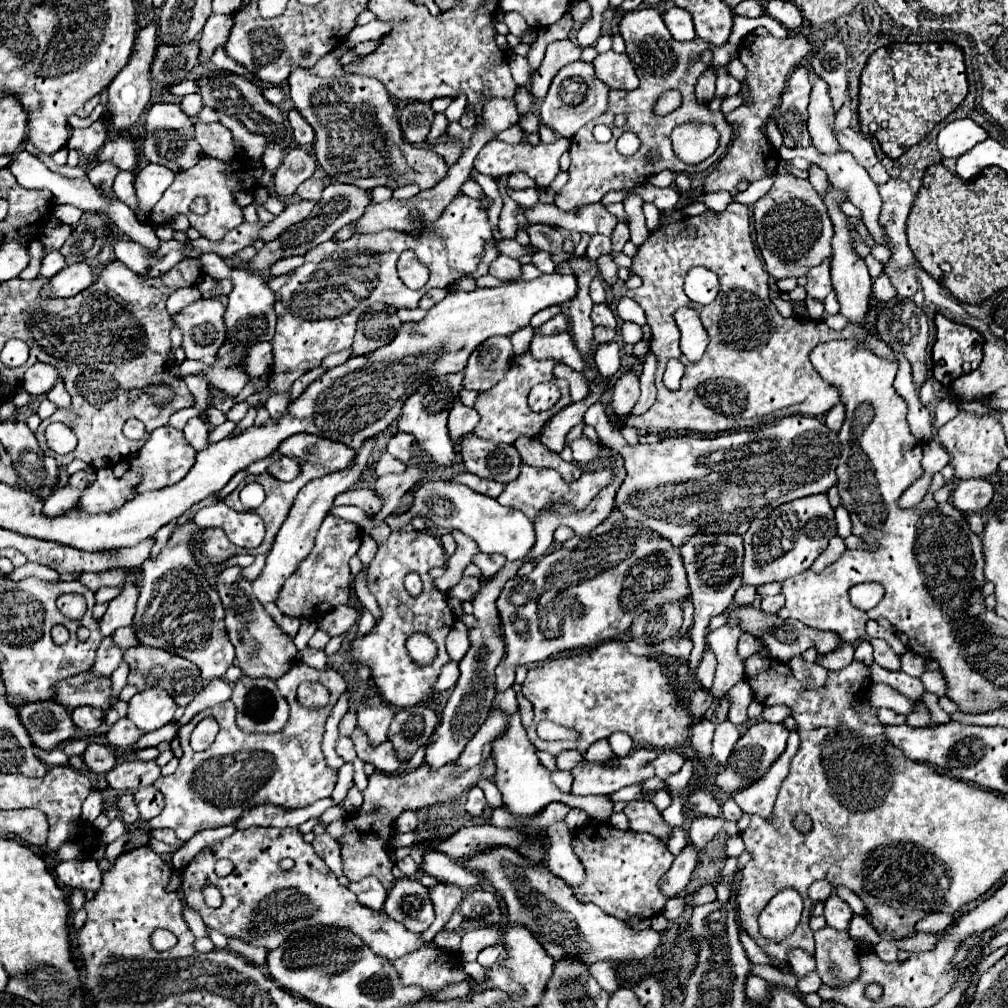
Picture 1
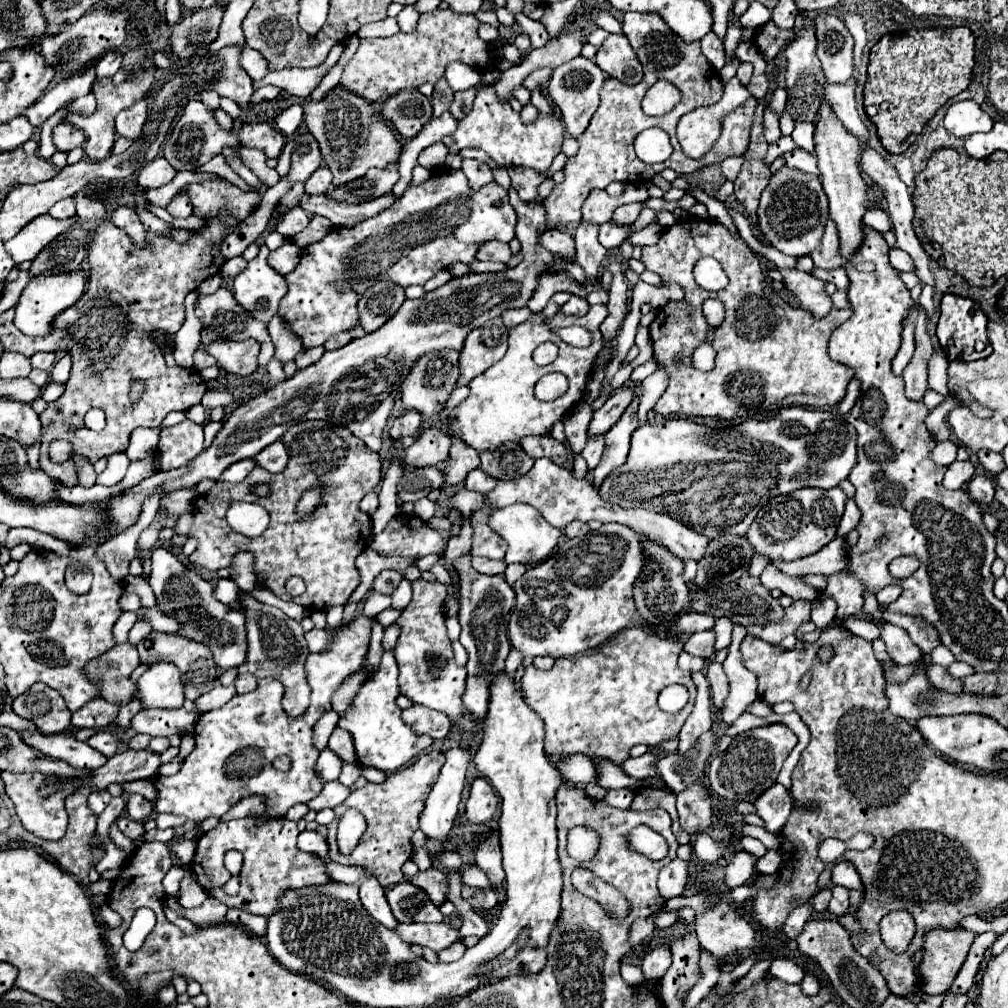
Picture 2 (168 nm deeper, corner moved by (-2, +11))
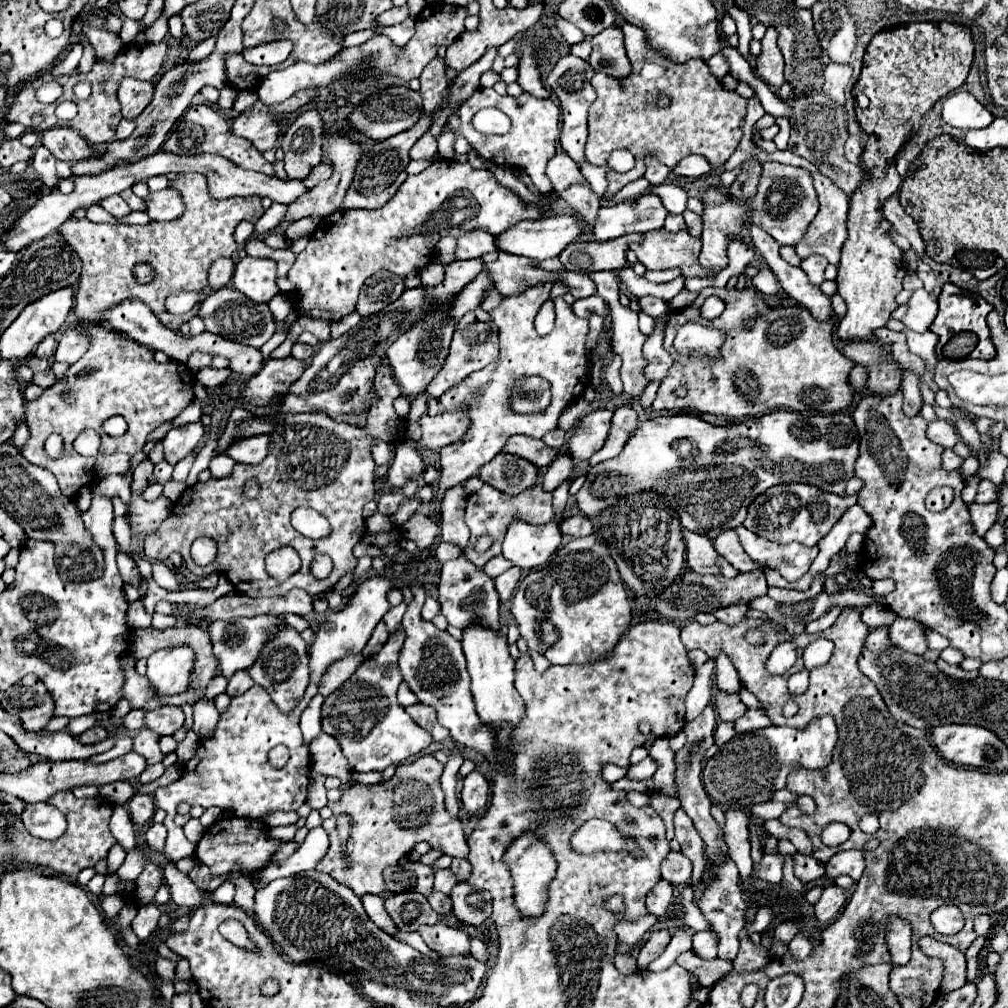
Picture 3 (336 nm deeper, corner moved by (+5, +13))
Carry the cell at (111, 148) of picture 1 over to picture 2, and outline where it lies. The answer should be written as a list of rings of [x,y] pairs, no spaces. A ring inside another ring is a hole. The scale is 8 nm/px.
[[[144,99],[136,101],[136,105],[132,105],[130,109],[120,111],[120,115],[116,117],[116,133],[120,137],[138,139],[140,137],[140,131],[144,127],[142,123],[146,121],[146,113],[148,113],[148,107],[146,107],[146,101]]]

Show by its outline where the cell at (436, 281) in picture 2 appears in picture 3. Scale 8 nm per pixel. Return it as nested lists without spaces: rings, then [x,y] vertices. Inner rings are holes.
[[[429,263],[425,271],[421,271],[421,283],[423,285],[439,285],[443,281],[443,265]]]

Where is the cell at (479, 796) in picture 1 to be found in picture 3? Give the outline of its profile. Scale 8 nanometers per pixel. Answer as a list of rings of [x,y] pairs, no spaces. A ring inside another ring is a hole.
[[[473,771],[463,779],[461,801],[469,813],[477,813],[479,809],[485,807],[487,799],[489,799],[489,781],[479,771]]]

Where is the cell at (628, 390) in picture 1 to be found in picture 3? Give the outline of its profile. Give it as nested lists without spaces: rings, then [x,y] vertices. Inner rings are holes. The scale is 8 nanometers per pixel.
[[[597,409],[593,413],[587,413],[575,433],[571,435],[569,443],[567,443],[567,453],[571,455],[571,459],[575,461],[583,461],[589,459],[593,453],[597,453],[607,435],[609,435],[609,425],[611,425],[611,415],[613,411],[609,409]]]

